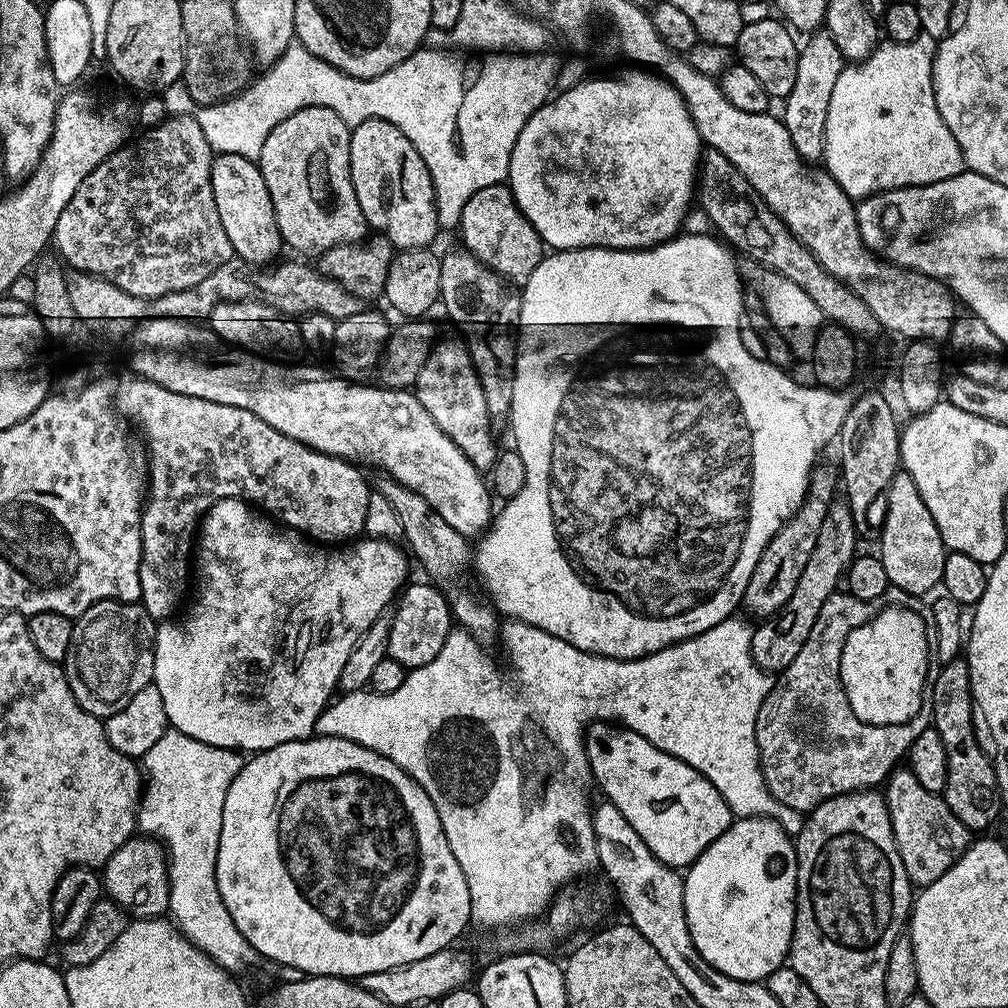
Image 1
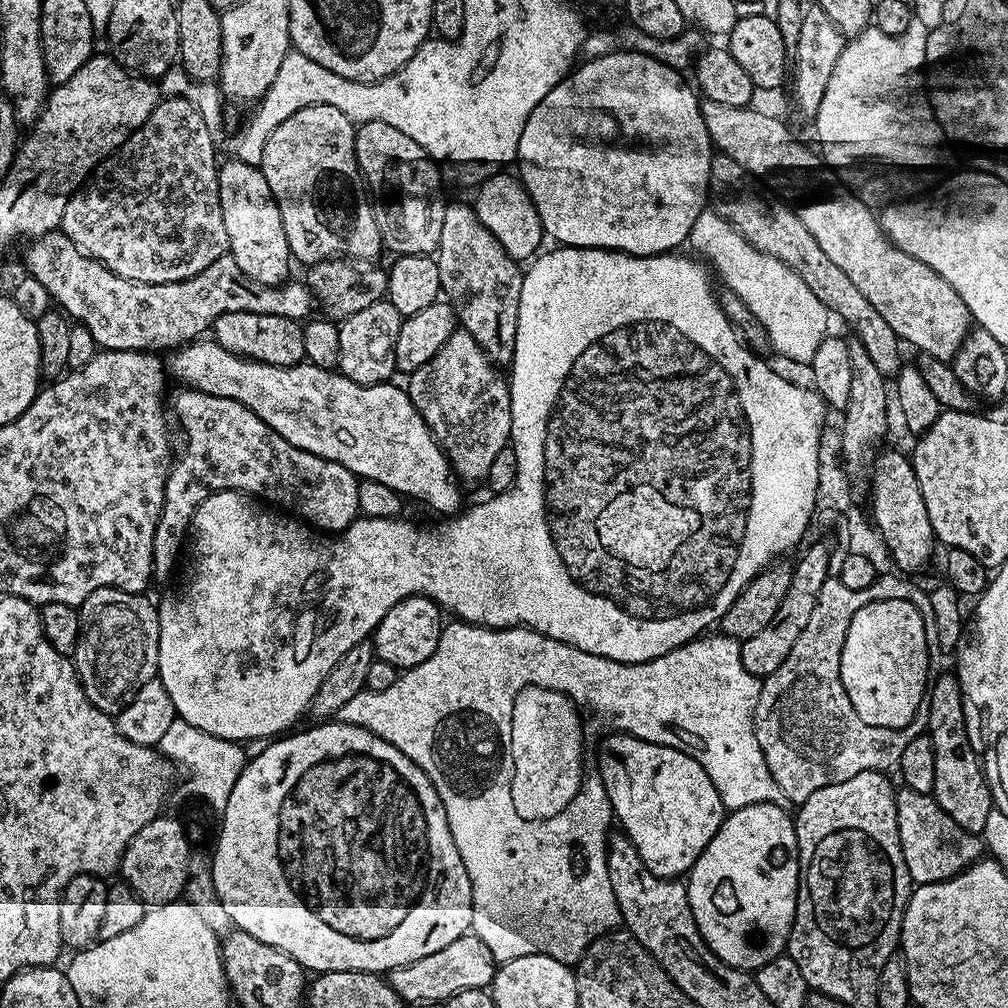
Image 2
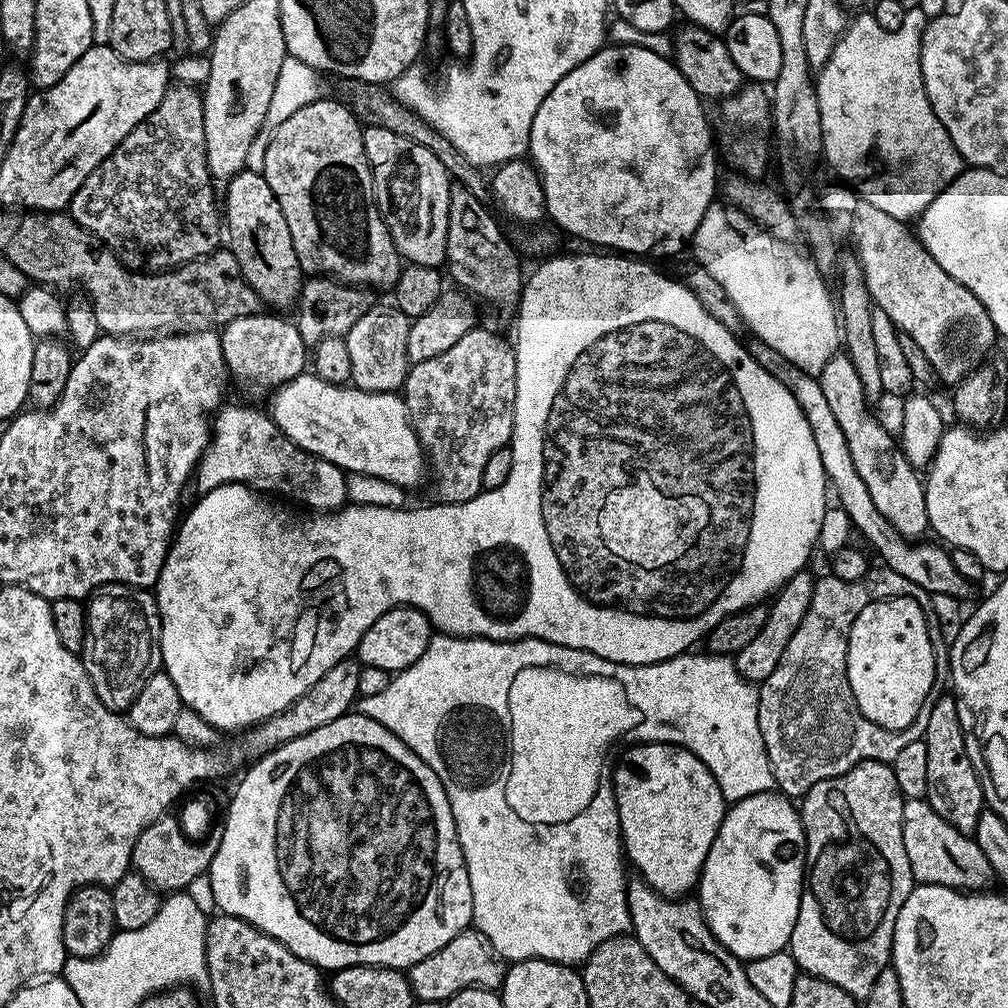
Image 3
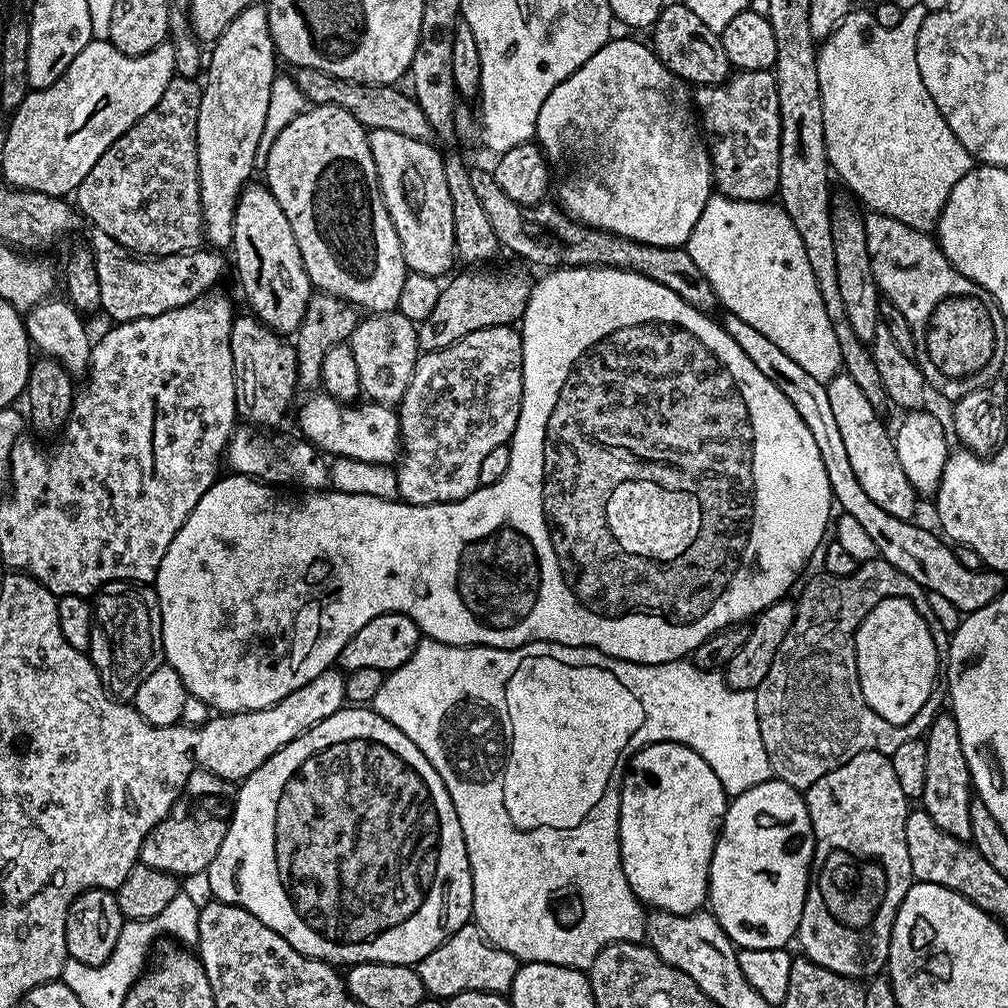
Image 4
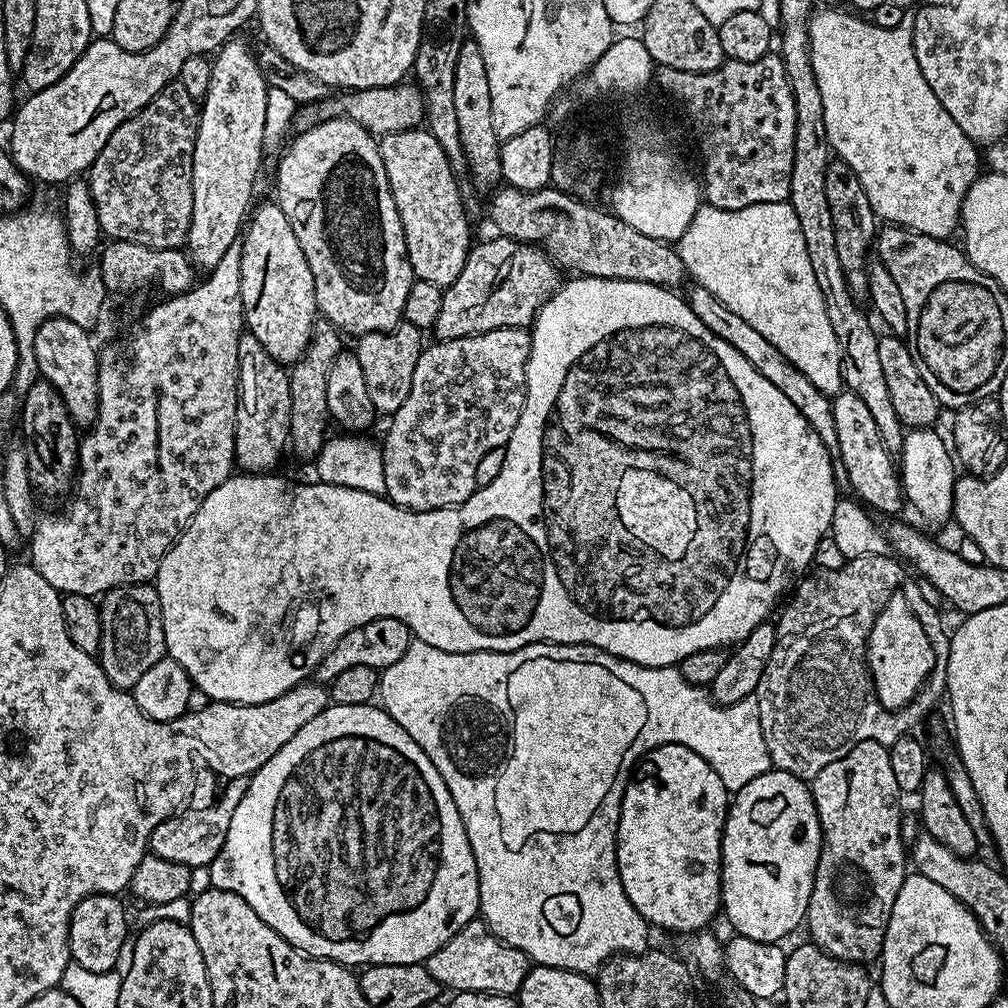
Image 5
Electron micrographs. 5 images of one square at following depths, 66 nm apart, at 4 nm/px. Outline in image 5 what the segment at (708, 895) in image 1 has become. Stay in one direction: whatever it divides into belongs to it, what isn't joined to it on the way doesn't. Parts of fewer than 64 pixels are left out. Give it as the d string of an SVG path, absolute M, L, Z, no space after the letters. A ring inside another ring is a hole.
M770 770L766 774L758 774L751 782L746 782L742 790L731 797L728 817L724 823L724 837L722 838L722 850L720 851L720 903L723 915L728 915L728 920L733 924L735 935L754 938L754 942L770 942L775 944L783 941L783 936L788 936L796 927L805 923L808 914L810 894L814 890L814 878L816 867L820 857L820 847L824 841L824 835L818 822L818 810L814 806L812 789L803 780L799 780L794 774L779 770Z

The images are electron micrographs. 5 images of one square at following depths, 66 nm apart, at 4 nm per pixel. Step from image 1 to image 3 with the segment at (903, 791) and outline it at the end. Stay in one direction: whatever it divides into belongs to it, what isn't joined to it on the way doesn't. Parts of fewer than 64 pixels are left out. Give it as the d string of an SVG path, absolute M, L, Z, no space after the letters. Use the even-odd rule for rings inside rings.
M905 799L902 810L902 842L906 842L906 858L910 858L910 870L916 884L937 884L957 890L984 890L988 883L993 883L994 873L986 854L978 850L978 842L972 837L954 830L942 814L938 814L928 805L927 800Z

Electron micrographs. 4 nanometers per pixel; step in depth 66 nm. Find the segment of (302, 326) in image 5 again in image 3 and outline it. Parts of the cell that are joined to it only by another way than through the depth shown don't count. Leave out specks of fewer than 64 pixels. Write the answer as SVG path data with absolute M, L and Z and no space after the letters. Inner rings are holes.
M247 170L239 172L234 179L227 181L228 188L222 192L222 220L226 225L226 236L232 239L230 250L238 258L238 266L250 282L252 289L258 294L258 298L269 309L284 310L291 309L297 303L302 283L302 273L298 254L294 254L294 242L290 242L290 226L286 226L286 218L282 214L282 206L278 206L278 198L274 190L270 190L270 182L258 172Z

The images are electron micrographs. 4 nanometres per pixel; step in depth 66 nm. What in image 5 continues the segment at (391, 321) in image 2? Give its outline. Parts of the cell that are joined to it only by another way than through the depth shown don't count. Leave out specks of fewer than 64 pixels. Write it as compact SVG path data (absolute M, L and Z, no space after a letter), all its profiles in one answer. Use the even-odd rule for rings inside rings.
M401 322L388 332L371 332L355 341L354 351L358 363L362 366L362 374L366 377L366 391L370 393L370 402L376 407L377 413L396 412L398 406L402 406L402 402L406 402L406 397L410 395L410 386L414 382L414 366L418 366L418 358L422 351L420 336L422 336L421 329L416 328L413 324Z

